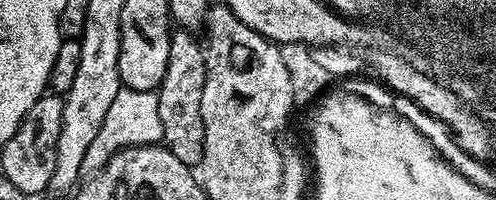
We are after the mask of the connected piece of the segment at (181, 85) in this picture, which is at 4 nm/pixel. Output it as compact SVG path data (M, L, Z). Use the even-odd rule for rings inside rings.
M184 31L173 33L171 39L171 55L167 63L167 75L163 75L160 89L156 90L159 99L159 120L163 122L164 135L169 140L169 148L174 154L185 157L186 164L191 167L200 166L205 154L205 132L203 131L203 83L205 82L205 50L202 42L194 34Z

